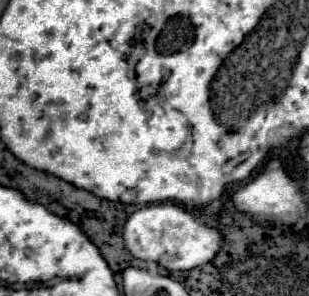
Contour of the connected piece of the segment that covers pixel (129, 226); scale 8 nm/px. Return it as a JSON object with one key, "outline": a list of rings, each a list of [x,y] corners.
{"outline":[[[156,203],[146,205],[134,211],[124,225],[122,231],[126,251],[142,261],[156,261],[160,267],[168,271],[188,271],[206,261],[212,261],[218,255],[222,237],[216,229],[208,229],[194,221],[194,213],[174,205],[174,203]]]}

